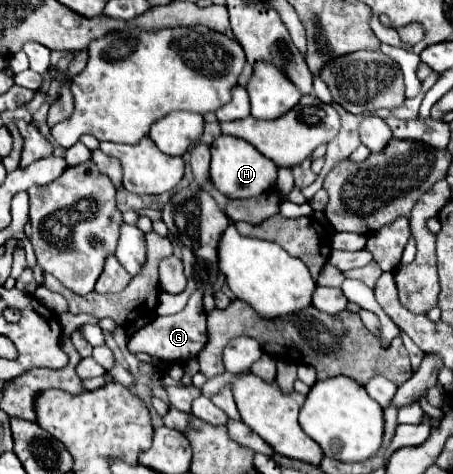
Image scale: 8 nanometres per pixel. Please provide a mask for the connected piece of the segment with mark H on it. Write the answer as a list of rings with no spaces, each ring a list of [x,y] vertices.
[[[221,135],[211,145],[211,181],[225,197],[257,197],[263,189],[271,189],[277,183],[277,169],[273,161],[263,157],[247,141]]]

